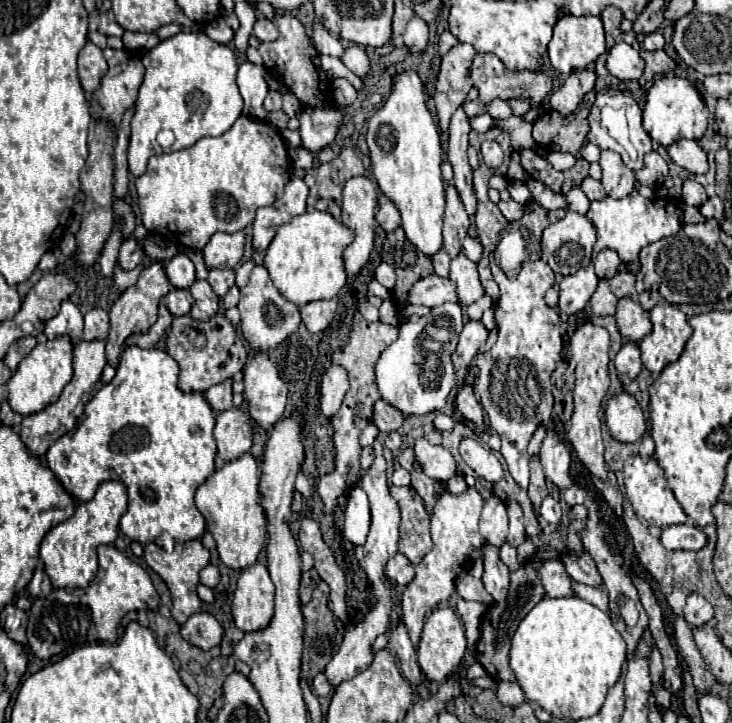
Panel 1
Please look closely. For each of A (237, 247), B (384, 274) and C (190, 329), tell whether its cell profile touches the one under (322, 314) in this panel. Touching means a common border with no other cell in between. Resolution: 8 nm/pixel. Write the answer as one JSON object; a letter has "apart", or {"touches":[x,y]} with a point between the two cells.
{"A":"apart","B":"apart","C":"apart"}

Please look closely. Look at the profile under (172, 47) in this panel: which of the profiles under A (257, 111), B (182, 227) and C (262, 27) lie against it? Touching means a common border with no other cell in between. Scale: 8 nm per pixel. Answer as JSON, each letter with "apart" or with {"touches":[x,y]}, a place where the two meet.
{"A":{"touches":[238,87]},"B":{"touches":[206,137]},"C":"apart"}

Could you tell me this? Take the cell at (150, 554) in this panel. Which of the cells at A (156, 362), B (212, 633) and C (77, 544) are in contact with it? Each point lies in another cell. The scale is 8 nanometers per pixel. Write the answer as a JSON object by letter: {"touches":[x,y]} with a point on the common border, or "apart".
{"A":{"touches":[160,546]},"B":{"touches":[192,615]},"C":"apart"}

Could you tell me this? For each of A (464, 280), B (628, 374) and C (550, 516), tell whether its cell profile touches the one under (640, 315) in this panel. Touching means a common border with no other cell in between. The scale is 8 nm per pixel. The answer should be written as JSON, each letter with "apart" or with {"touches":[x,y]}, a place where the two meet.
{"A":"apart","B":{"touches":[631,340]},"C":"apart"}

